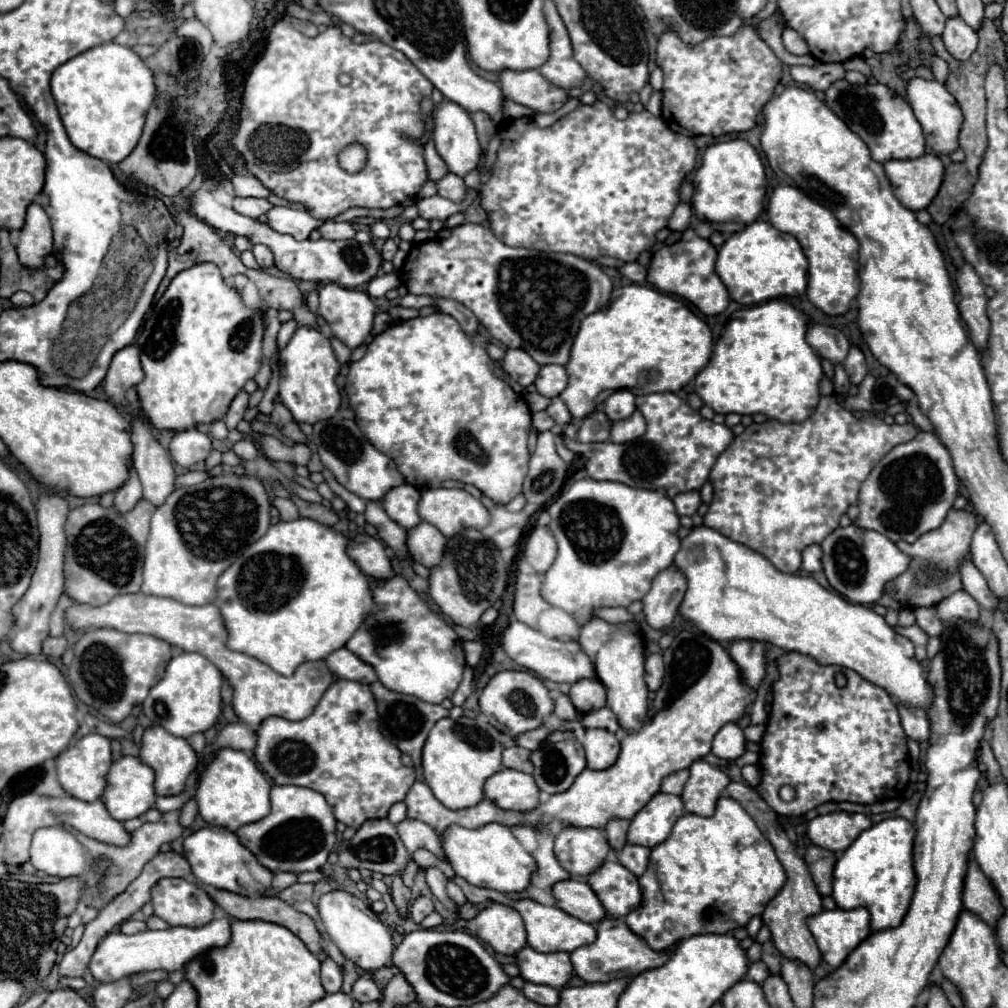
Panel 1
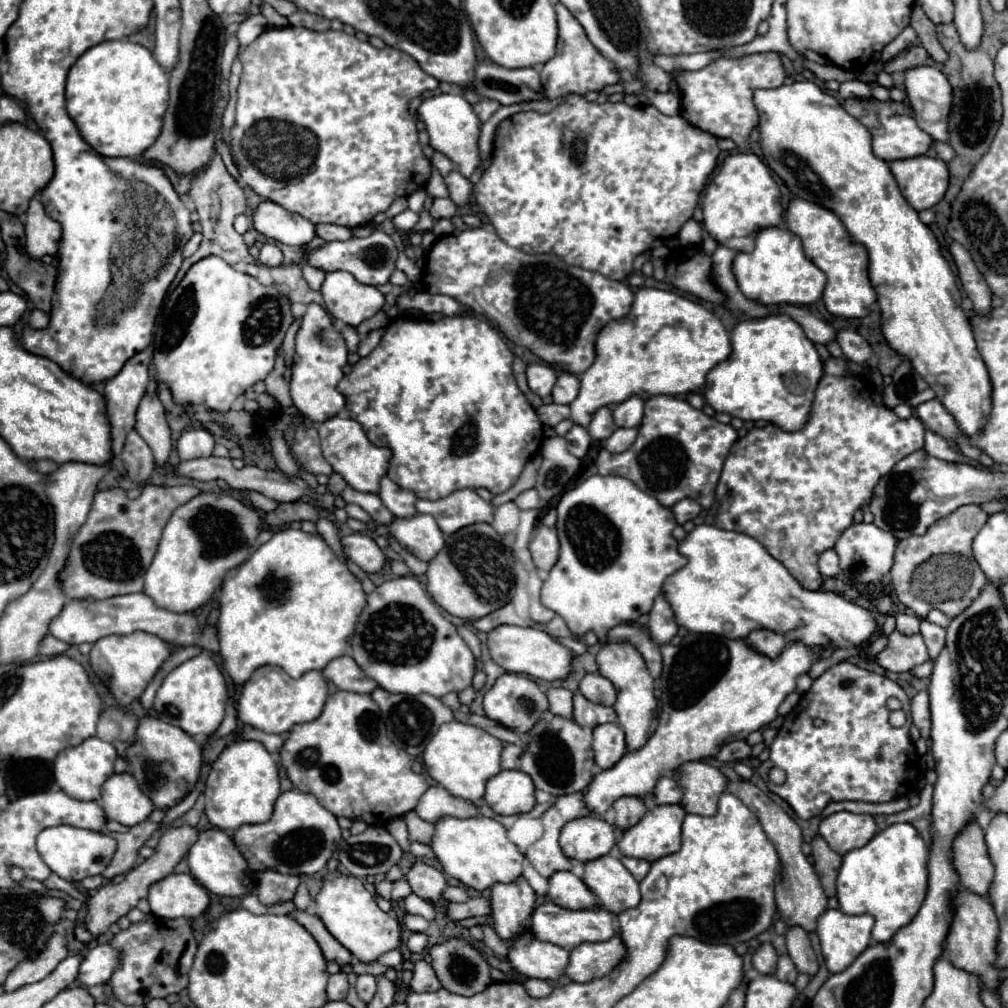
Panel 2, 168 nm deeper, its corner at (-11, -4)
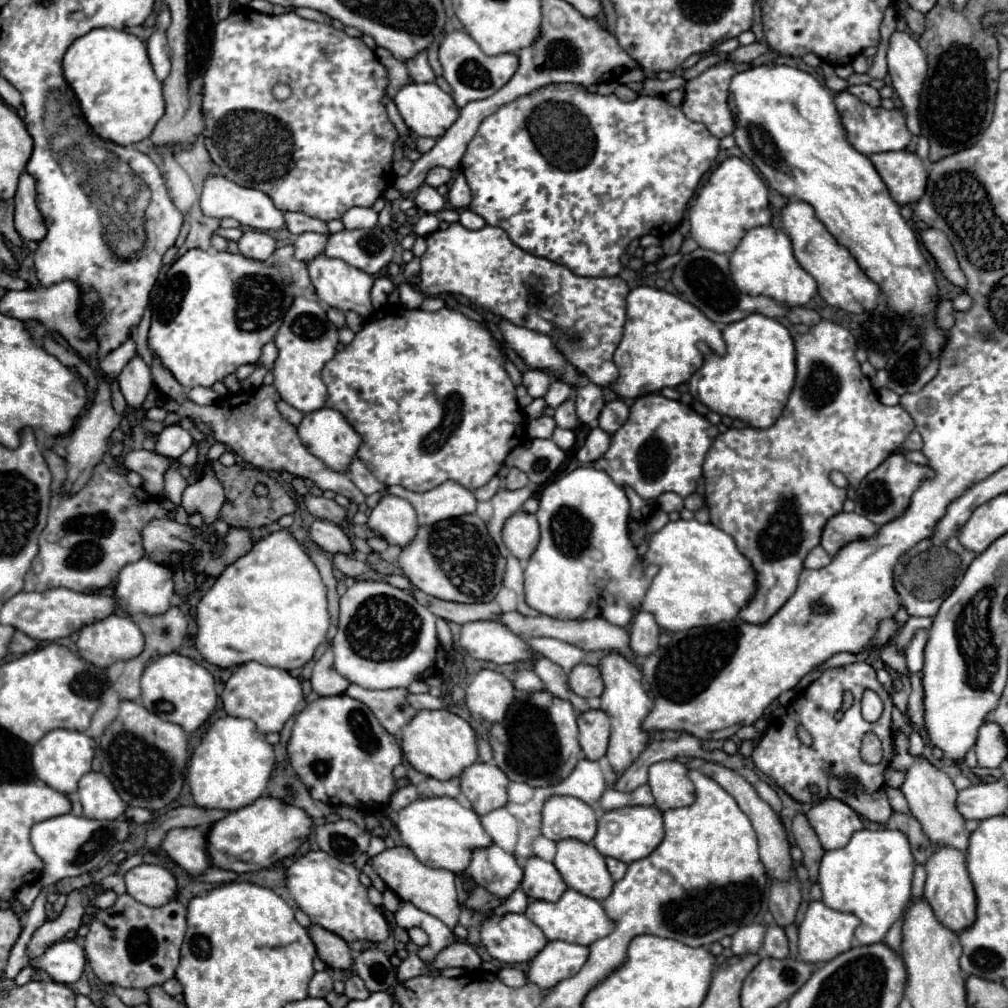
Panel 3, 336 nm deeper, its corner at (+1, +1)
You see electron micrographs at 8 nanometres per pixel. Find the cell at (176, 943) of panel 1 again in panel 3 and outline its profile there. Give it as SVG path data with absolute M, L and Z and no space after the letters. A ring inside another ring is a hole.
M58 941L46 953L32 961L38 969L46 971L58 983L76 983L86 967L86 953L76 941Z

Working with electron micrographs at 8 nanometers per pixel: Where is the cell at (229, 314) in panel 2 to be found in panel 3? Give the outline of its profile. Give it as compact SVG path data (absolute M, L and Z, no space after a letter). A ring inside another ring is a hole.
M190 249L168 269L166 281L162 281L154 301L150 303L152 327L148 333L148 347L184 389L210 389L216 381L236 373L240 365L258 363L262 347L274 339L278 327L282 325L284 313L294 301L294 295L296 289L286 285L286 279L278 267L228 251L212 255L212 251Z

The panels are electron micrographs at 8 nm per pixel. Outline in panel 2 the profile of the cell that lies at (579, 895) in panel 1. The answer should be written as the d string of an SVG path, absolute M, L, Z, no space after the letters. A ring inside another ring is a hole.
M568 870L554 872L548 878L548 898L570 910L580 910L580 906L596 906L596 896L574 872Z

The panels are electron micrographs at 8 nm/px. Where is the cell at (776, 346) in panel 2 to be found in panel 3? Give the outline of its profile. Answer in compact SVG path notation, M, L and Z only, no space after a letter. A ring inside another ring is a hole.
M760 313L724 327L726 355L706 353L704 365L690 379L690 395L710 411L746 421L752 427L766 429L784 411L794 379L796 349L790 331L778 321Z

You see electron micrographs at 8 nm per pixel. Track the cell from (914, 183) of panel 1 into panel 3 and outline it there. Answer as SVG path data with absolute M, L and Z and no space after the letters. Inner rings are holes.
M876 153L870 155L870 161L874 163L896 203L910 205L924 195L928 183L928 167L916 153Z

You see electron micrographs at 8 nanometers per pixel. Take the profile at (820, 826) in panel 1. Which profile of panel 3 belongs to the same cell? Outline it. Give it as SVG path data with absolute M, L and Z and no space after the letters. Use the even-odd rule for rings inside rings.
M834 797L812 805L806 817L824 849L840 849L848 845L852 833L864 829L860 815Z

